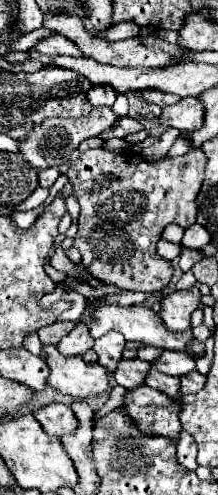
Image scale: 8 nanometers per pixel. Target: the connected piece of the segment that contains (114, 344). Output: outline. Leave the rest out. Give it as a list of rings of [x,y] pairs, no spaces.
[[[107,333],[99,337],[93,345],[93,351],[99,355],[99,365],[103,365],[109,373],[115,371],[123,349],[125,349],[125,339],[119,333]]]

